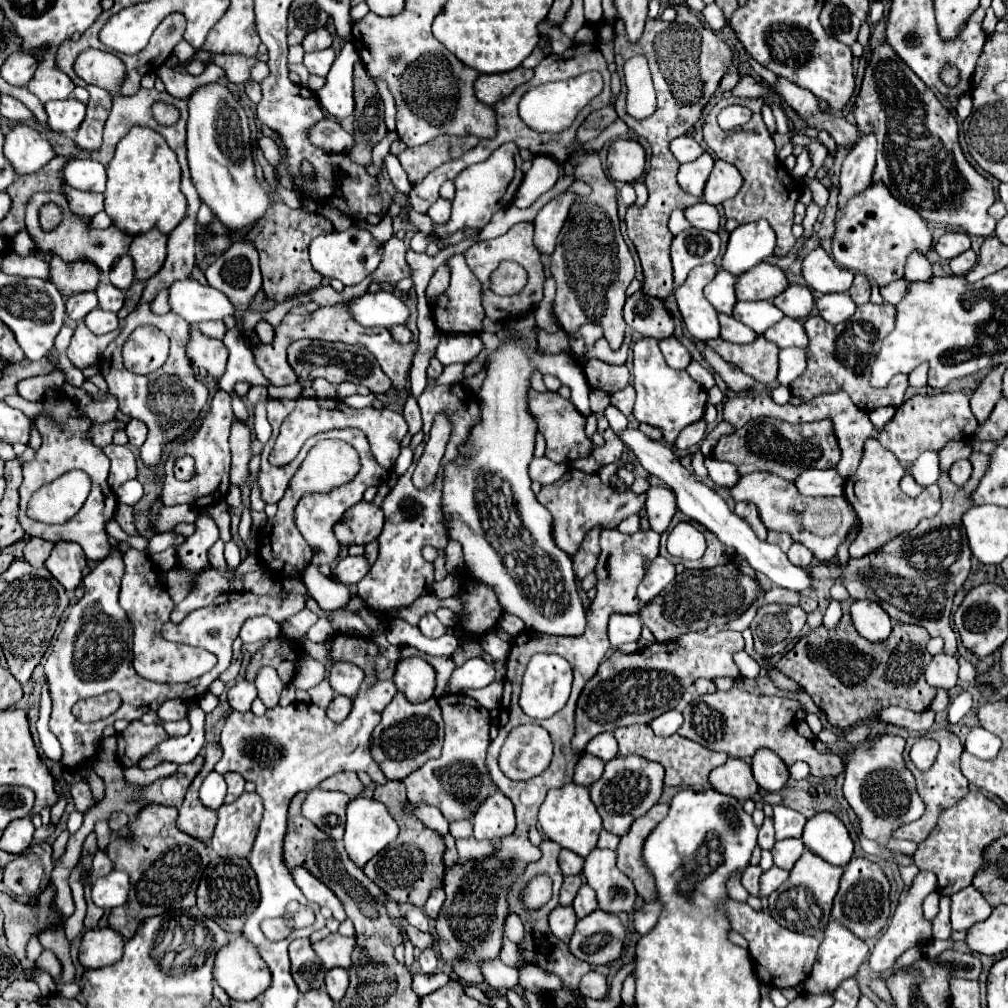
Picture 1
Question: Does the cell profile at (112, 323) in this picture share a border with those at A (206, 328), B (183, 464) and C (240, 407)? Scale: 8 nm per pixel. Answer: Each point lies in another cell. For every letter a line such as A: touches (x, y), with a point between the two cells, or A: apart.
A: apart
B: apart
C: apart

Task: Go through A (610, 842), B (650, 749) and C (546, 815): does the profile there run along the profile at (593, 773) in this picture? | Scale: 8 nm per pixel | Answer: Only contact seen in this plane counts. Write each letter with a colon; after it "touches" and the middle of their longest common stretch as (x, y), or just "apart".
A: apart
B: apart
C: touches (580, 785)

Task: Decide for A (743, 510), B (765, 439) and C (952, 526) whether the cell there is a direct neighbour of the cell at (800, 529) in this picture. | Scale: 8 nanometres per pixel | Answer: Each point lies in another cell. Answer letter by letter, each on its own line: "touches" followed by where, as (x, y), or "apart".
A: touches (757, 511)
B: touches (770, 472)
C: touches (828, 563)

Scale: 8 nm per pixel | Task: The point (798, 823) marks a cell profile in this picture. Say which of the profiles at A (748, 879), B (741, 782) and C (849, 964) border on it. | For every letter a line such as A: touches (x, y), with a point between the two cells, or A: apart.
A: apart
B: apart
C: apart

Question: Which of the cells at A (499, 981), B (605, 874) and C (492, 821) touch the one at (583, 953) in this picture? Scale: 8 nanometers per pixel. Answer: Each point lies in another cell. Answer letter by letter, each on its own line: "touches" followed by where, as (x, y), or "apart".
A: apart
B: touches (607, 911)
C: apart

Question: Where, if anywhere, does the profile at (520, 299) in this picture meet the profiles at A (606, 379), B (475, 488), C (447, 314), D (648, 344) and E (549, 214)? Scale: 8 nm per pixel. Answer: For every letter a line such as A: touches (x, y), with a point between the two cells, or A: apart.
A: apart
B: touches (519, 316)
C: touches (478, 280)
D: apart
E: touches (533, 239)

